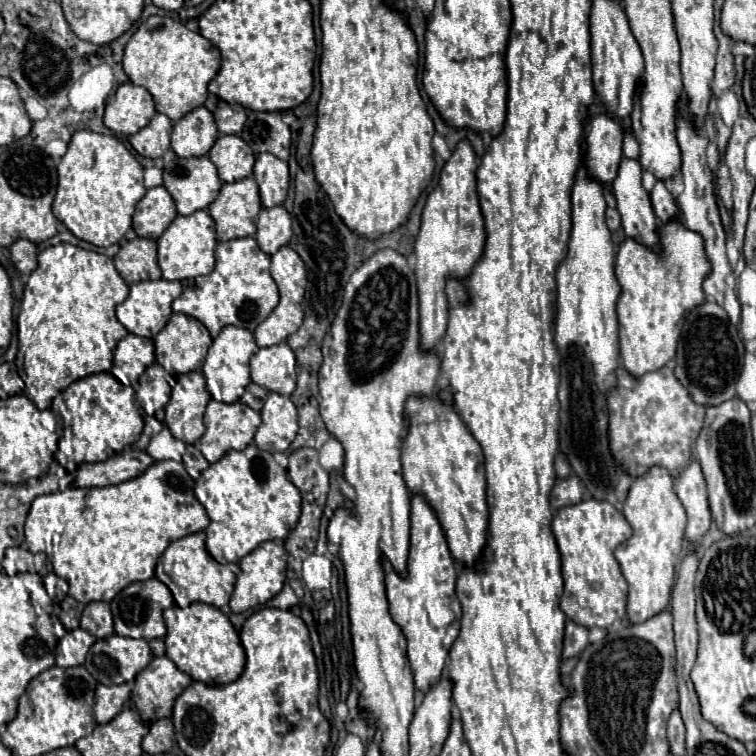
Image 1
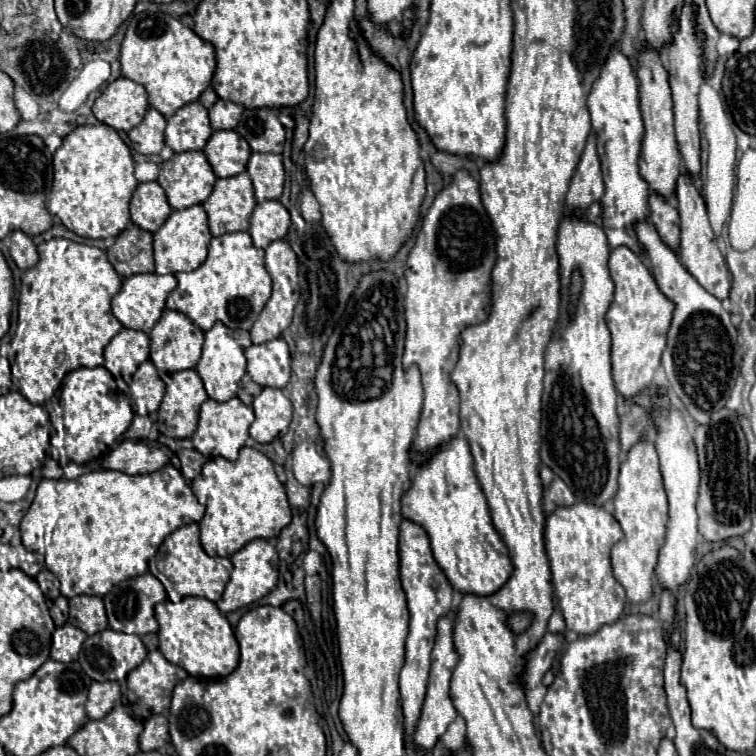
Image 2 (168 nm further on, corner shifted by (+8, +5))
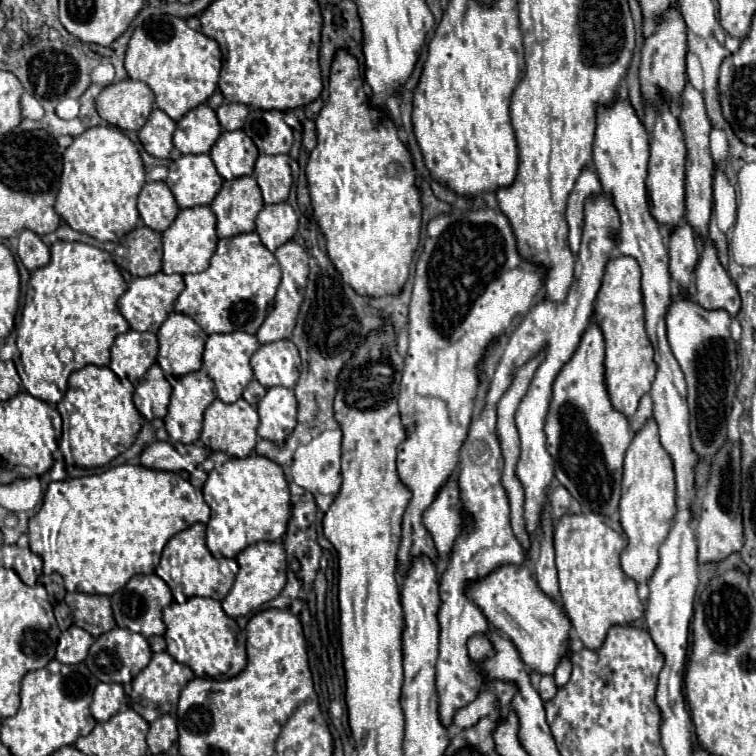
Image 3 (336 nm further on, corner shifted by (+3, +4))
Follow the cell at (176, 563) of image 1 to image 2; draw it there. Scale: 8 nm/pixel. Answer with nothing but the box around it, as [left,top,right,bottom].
[148,524,233,602]

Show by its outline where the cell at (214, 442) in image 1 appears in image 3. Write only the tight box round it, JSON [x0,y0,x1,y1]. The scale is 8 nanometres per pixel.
[201,399,259,459]

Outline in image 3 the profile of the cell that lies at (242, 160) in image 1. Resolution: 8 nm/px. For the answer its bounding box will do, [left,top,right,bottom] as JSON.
[211,131,257,179]

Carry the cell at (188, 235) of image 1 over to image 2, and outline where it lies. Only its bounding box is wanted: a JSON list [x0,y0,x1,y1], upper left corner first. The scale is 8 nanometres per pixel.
[154,204,212,274]

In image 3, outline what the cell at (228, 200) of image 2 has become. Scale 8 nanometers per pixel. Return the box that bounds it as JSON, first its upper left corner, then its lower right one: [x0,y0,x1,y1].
[211,177,263,237]

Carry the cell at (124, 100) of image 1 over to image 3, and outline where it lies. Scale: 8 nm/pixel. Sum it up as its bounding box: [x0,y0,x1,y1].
[97,79,153,129]

